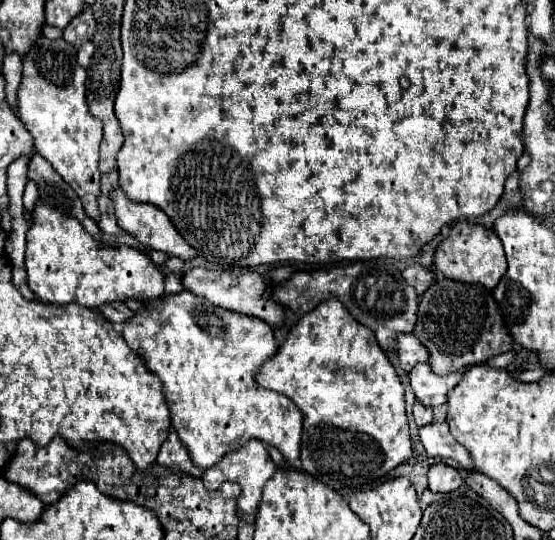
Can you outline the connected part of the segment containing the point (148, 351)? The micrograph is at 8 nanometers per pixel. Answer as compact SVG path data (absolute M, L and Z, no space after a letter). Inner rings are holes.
M190 291L166 295L164 299L146 299L142 309L134 313L122 327L122 335L128 347L146 363L146 367L162 381L164 399L170 409L172 425L178 431L182 443L190 451L196 467L206 469L224 453L238 449L248 439L256 437L264 443L272 443L280 449L286 461L300 469L300 435L302 435L302 411L288 397L262 389L254 381L254 373L276 353L276 339L272 327L258 317L234 313L210 305L206 299L196 297Z

